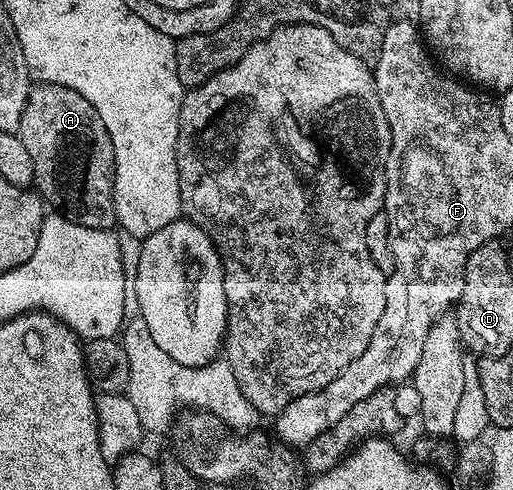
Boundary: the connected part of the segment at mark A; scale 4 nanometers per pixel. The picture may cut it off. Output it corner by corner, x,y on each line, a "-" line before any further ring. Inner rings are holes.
34,83
16,131
35,165
33,184
50,209
85,227
112,229
117,224
113,197
115,150
95,106
67,86

